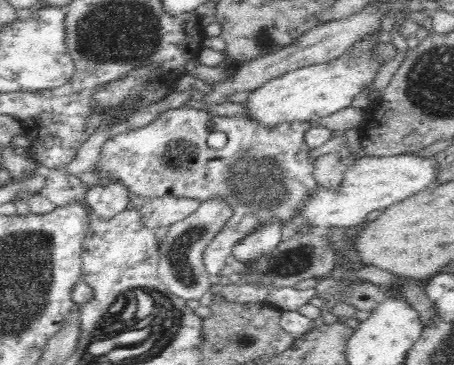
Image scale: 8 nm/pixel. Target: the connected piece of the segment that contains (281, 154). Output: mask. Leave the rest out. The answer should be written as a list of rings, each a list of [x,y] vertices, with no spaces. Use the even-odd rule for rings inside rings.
[[[186,107],[170,109],[161,113],[155,121],[152,121],[152,123],[145,127],[129,131],[122,129],[119,132],[116,132],[106,143],[104,143],[104,145],[102,145],[99,153],[100,157],[93,165],[93,169],[95,169],[99,177],[102,179],[117,179],[117,181],[129,189],[139,202],[149,200],[157,196],[194,198],[200,200],[200,203],[212,198],[222,198],[224,202],[228,202],[228,206],[232,208],[230,219],[227,219],[222,229],[217,231],[214,239],[210,240],[210,243],[203,251],[203,262],[205,263],[205,268],[210,274],[219,275],[220,271],[222,271],[222,268],[225,266],[226,257],[233,253],[233,247],[236,245],[236,242],[243,240],[243,237],[246,237],[254,228],[257,228],[260,224],[263,224],[268,220],[276,220],[276,222],[280,224],[280,227],[282,227],[283,224],[290,221],[301,210],[301,207],[307,202],[307,199],[317,190],[319,184],[313,174],[316,158],[311,159],[308,156],[310,147],[308,147],[304,141],[304,134],[310,131],[311,127],[312,126],[310,126],[310,123],[308,122],[291,122],[282,123],[281,125],[268,128],[266,126],[262,126],[262,124],[258,124],[258,122],[254,122],[254,120],[250,120],[246,117],[240,117],[239,115],[230,117],[218,116],[204,110]],[[208,122],[212,122],[214,124],[210,129],[207,127]],[[212,132],[226,133],[227,143],[221,149],[213,149],[206,144],[206,138]]]

